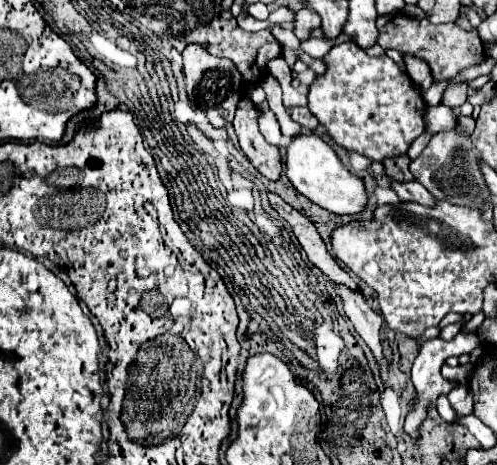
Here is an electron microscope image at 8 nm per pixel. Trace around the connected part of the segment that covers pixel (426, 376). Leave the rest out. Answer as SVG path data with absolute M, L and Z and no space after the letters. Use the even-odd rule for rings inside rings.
M459 333L453 341L431 339L431 341L427 341L427 343L421 347L421 351L419 351L419 355L417 355L417 359L415 359L415 363L413 363L413 367L411 367L411 383L413 383L415 391L417 391L417 399L415 399L415 403L411 403L411 411L407 413L405 427L403 427L405 433L407 433L415 443L421 439L419 429L421 429L425 417L427 417L427 409L429 409L431 405L435 405L435 401L441 397L441 393L445 395L447 391L451 391L451 389L455 387L455 383L449 383L449 381L445 381L445 379L441 377L441 373L439 373L439 371L441 371L441 365L445 363L447 357L471 353L475 347L479 347L479 337L477 337L477 335L465 335L465 333Z

